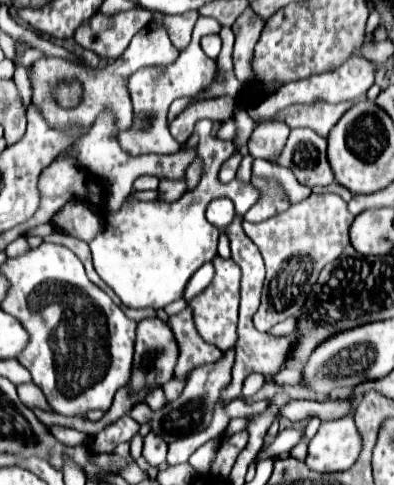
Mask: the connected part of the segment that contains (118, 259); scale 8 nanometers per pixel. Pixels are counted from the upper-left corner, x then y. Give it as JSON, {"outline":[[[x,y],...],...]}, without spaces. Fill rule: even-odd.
{"outline":[[[201,119],[193,127],[193,135],[199,135],[199,157],[205,163],[205,173],[201,177],[201,183],[193,191],[185,193],[181,199],[177,199],[173,203],[167,203],[167,201],[137,201],[133,197],[127,197],[123,207],[117,213],[105,217],[103,231],[99,231],[93,241],[89,241],[95,271],[117,293],[117,297],[121,299],[121,303],[125,307],[163,309],[167,303],[181,299],[183,289],[185,289],[187,281],[191,279],[191,275],[203,263],[211,261],[211,257],[215,257],[220,230],[210,224],[205,217],[205,207],[211,199],[215,199],[215,197],[233,199],[235,209],[239,209],[241,215],[245,215],[247,209],[257,201],[259,193],[253,185],[247,185],[247,183],[241,183],[241,181],[231,181],[227,185],[219,183],[215,161],[209,161],[209,149],[217,149],[217,143],[223,143],[223,141],[217,139],[217,137],[211,137],[211,127],[213,127],[213,123],[209,119]]]}

